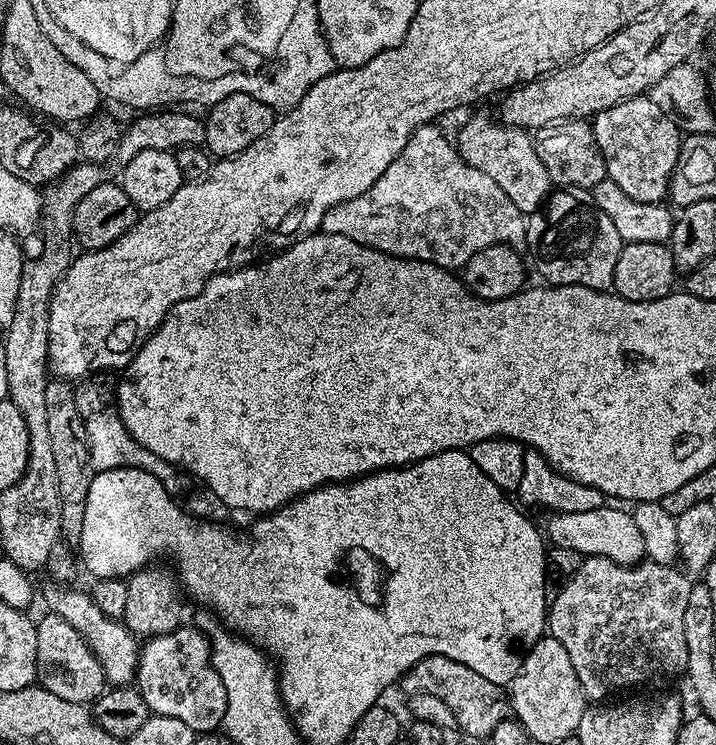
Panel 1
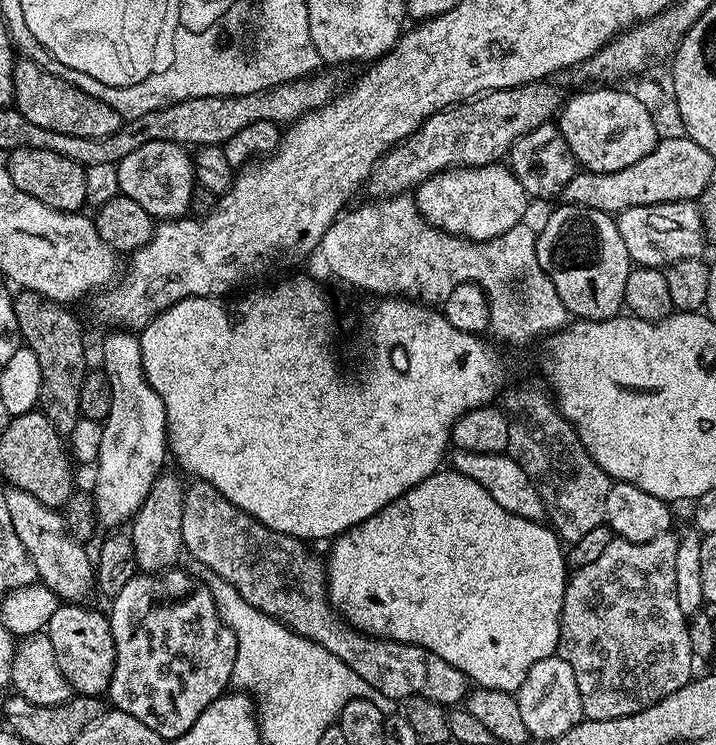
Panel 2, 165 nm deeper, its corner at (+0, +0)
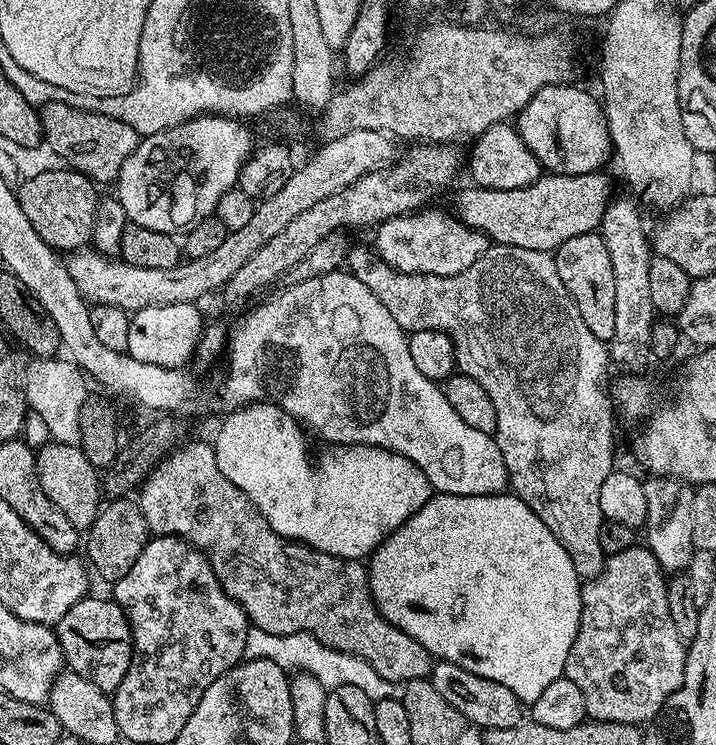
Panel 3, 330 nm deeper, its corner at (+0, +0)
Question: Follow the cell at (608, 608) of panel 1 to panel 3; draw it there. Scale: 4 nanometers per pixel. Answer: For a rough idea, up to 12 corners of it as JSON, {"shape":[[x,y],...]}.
{"shape":[[647,546],[580,590],[563,679],[593,720],[647,725],[685,641]]}

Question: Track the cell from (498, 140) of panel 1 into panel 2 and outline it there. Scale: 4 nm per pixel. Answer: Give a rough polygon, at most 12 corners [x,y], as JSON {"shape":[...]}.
{"shape":[[503,163],[452,168],[414,199],[433,228],[480,243],[525,221]]}

